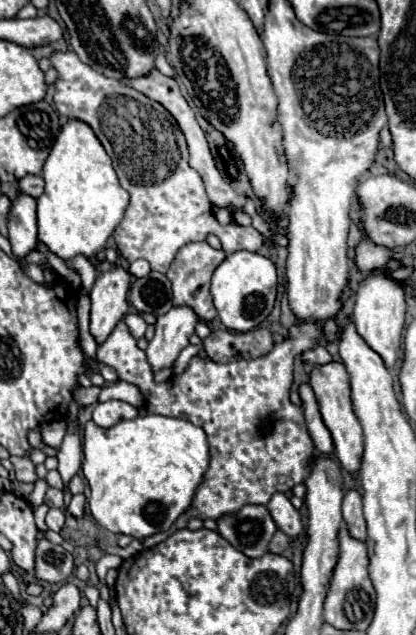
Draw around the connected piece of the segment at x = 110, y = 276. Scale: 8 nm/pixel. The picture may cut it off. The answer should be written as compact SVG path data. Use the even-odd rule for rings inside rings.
M119 265L101 273L89 293L91 299L91 323L89 331L97 345L101 345L115 325L127 313L127 293L129 293L131 277Z

